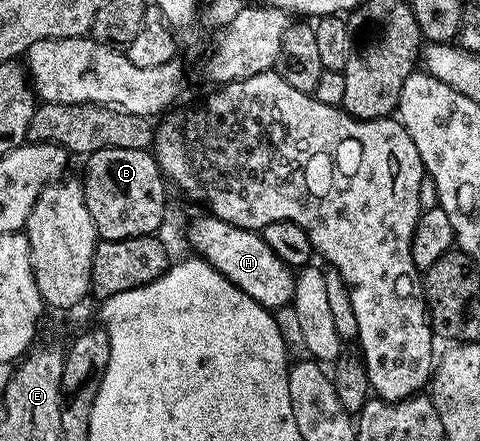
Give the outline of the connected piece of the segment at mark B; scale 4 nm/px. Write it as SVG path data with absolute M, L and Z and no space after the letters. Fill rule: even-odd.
M102 148L90 153L86 160L87 173L81 176L81 183L99 240L124 240L160 231L167 212L169 184L150 151Z

